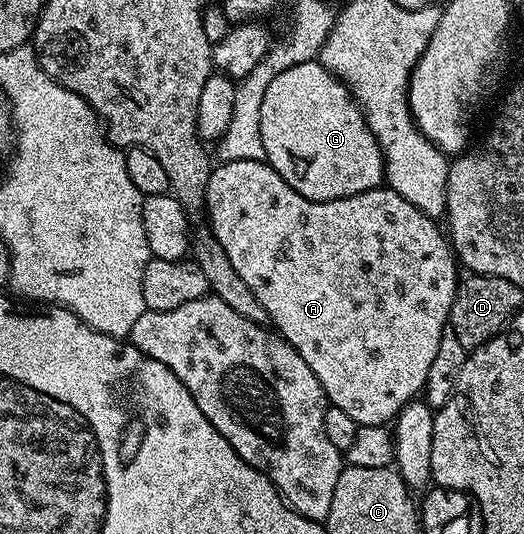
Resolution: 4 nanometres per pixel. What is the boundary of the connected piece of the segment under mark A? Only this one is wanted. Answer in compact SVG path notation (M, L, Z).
M264 159L230 161L213 166L206 196L207 215L212 236L216 238L218 245L222 245L222 249L226 249L230 265L234 265L238 277L242 277L242 281L250 285L250 293L254 293L254 297L262 301L262 309L266 309L271 326L275 328L280 338L285 339L300 354L302 361L306 361L310 369L314 369L314 377L318 377L331 406L343 409L362 427L388 425L395 420L397 413L407 403L413 402L423 392L424 382L430 373L430 365L434 362L434 356L438 354L438 341L442 341L448 327L450 305L454 305L458 282L458 274L456 275L458 258L449 236L445 234L437 220L426 217L426 213L414 209L410 201L398 197L398 193L394 193L387 185L375 187L366 193L358 193L354 197L342 197L325 203L310 201L302 197L302 193L290 189L290 185L286 185L286 181L282 181L280 174Z

